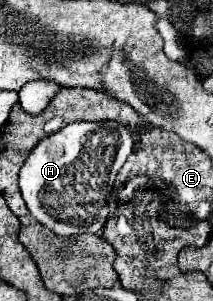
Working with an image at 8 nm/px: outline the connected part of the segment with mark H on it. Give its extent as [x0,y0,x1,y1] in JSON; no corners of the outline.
[18,120,134,236]

